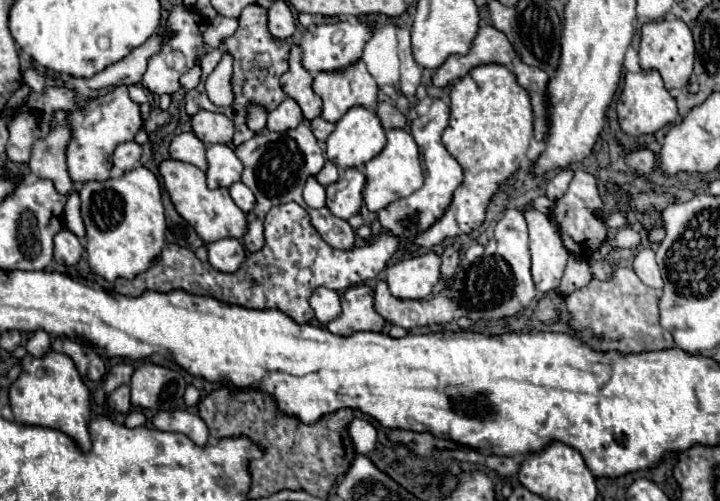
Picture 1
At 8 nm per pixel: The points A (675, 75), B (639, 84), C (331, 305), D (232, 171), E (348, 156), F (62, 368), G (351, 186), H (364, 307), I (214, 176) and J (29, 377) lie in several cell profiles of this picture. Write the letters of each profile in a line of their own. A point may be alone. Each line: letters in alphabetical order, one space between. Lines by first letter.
A
B
C
D I
E
F J
G
H

